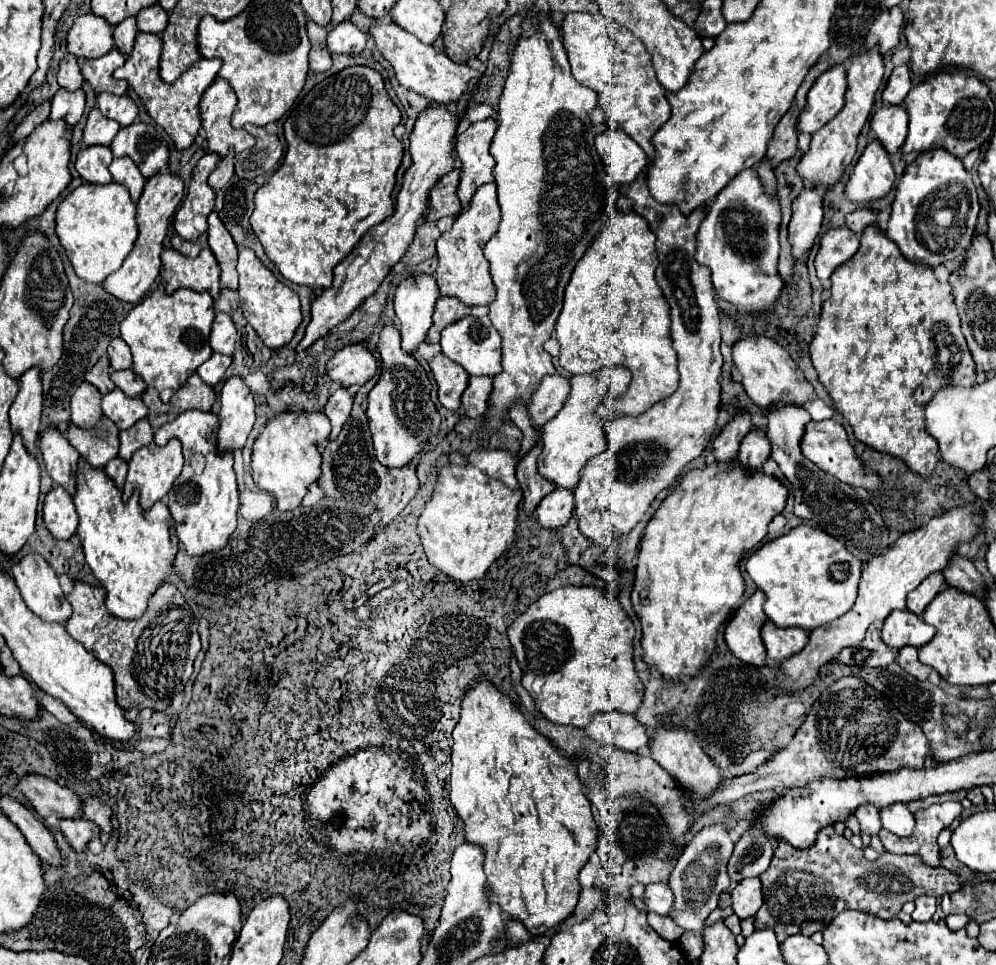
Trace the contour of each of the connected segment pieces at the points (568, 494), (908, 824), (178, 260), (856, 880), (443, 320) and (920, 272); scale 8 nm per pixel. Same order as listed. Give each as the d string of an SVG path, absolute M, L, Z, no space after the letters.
M555 488L537 506L537 520L543 528L561 528L567 524L573 512L573 492Z
M891 804L887 808L881 808L879 814L883 828L897 836L911 836L911 832L915 830L915 816L907 808L907 804Z
M165 248L161 254L163 270L161 276L167 282L165 290L167 294L179 290L179 288L191 288L191 290L205 290L215 300L219 296L221 284L219 284L219 264L209 248L203 248L197 258L187 258L173 248Z
M821 828L817 842L811 848L799 850L799 848L791 848L791 844L785 844L785 840L777 840L773 862L771 862L769 870L763 872L761 884L763 884L765 902L759 908L759 912L755 914L755 928L757 930L771 928L777 934L777 940L783 942L785 938L789 938L793 934L811 936L815 932L825 930L825 926L835 918L835 914L839 914L843 910L867 912L867 914L879 916L881 920L897 918L897 914L901 912L905 902L915 900L921 894L941 898L943 894L959 890L961 880L957 874L949 872L947 868L941 868L941 866L931 868L931 866L923 864L923 860L919 860L919 856L915 856L915 854L899 856L899 854L891 854L885 850L875 862L871 862L865 858L863 850L855 848L845 836L839 836L833 828Z
M441 296L435 304L435 314L433 314L433 326L427 334L427 342L439 342L439 336L441 336L441 330L447 326L447 324L453 324L455 320L463 318L463 316L469 316L471 314L471 306L463 306L463 302L459 302L457 298L453 296Z
M869 226L863 236L861 236L861 248L859 252L843 266L839 266L835 270L835 274L831 276L831 298L823 304L823 312L821 312L821 322L817 324L815 336L811 340L809 346L811 352L811 360L813 360L813 368L817 370L819 382L827 388L829 396L833 398L835 410L851 424L855 438L871 448L875 448L877 452L889 454L893 458L903 460L913 472L917 472L923 478L931 478L935 466L937 466L937 442L927 434L923 418L925 418L925 404L931 402L933 394L939 392L939 388L947 386L947 384L957 384L957 386L967 386L973 388L977 384L977 370L975 370L975 362L971 356L971 350L967 348L965 336L961 334L959 328L959 316L957 316L957 308L951 296L951 286L949 284L941 284L937 282L937 278L933 276L933 270L929 266L923 264L911 264L909 260L905 260L899 252L899 248L885 238L883 232L879 232L877 226Z

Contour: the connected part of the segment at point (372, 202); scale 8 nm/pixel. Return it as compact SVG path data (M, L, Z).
M351 66L345 68L329 78L325 78L321 84L317 84L289 114L289 118L285 120L285 140L287 140L287 156L283 160L283 164L279 166L279 170L255 192L255 210L251 214L251 228L257 234L257 238L261 240L265 254L269 256L269 260L277 266L277 270L291 282L299 284L299 286L307 286L307 288L329 288L333 282L333 268L351 254L351 250L357 246L357 242L375 226L381 224L385 218L391 216L393 212L393 200L391 200L391 192L395 188L395 174L397 168L401 164L403 158L403 142L393 134L393 128L401 122L401 112L399 108L391 102L391 98L387 96L385 90L385 82L383 76L367 66Z

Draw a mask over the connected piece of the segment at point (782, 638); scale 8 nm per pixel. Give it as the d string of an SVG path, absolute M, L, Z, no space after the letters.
M767 620L761 628L761 640L767 648L767 658L787 660L803 650L809 640L809 632L803 628L779 628Z

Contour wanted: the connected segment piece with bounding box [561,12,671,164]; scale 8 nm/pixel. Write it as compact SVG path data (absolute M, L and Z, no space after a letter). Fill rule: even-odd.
M601 12L567 14L561 26L565 32L565 46L569 52L573 78L597 92L597 106L603 110L605 118L617 122L621 130L637 140L637 144L647 152L651 164L655 160L655 146L651 144L651 138L669 120L671 106L665 98L665 90L655 78L645 44L621 24L607 20Z

